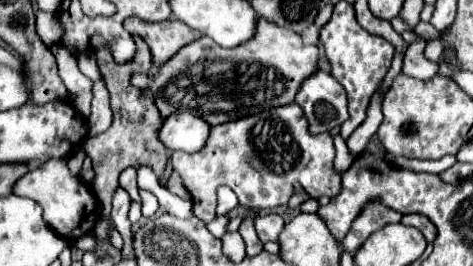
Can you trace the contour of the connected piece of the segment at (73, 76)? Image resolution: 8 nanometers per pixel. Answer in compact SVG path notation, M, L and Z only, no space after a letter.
M54 44L54 46L50 46L50 50L58 62L58 72L60 72L64 86L68 88L70 94L74 92L74 96L76 96L74 106L76 106L78 114L84 114L84 118L88 118L90 116L90 100L92 100L92 94L90 94L92 80L82 76L82 72L76 66L76 56L64 44Z

